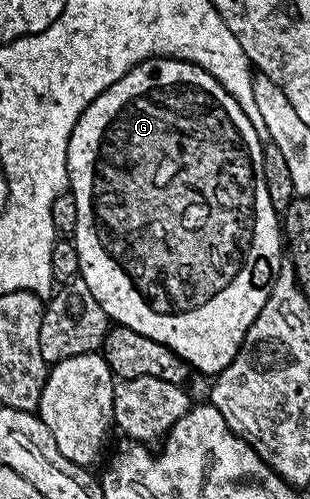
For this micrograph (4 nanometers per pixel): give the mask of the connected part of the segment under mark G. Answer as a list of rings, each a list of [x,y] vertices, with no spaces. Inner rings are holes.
[[[166,57],[146,59],[145,62],[138,63],[133,70],[127,71],[125,77],[121,77],[113,85],[109,85],[109,89],[105,89],[105,93],[98,95],[87,106],[85,113],[81,113],[81,117],[69,137],[67,177],[69,190],[77,201],[77,229],[73,236],[73,242],[77,249],[77,257],[79,258],[78,276],[89,285],[90,292],[100,302],[101,308],[104,309],[107,318],[110,319],[112,324],[128,327],[137,333],[145,333],[145,337],[153,337],[153,341],[161,341],[161,345],[173,349],[173,353],[180,355],[198,374],[200,371],[201,374],[208,375],[208,377],[214,377],[220,371],[224,371],[233,361],[233,357],[237,357],[237,353],[243,344],[245,333],[249,329],[249,325],[253,325],[253,321],[257,321],[257,313],[261,313],[261,305],[265,305],[269,293],[273,293],[273,285],[277,281],[279,270],[285,261],[285,240],[281,234],[281,219],[273,209],[273,204],[269,201],[269,193],[265,189],[265,172],[261,170],[263,144],[264,140],[257,133],[257,129],[253,129],[253,125],[249,125],[249,117],[245,117],[245,113],[241,113],[241,105],[237,105],[237,101],[233,101],[233,97],[229,97],[229,93],[225,93],[225,89],[221,89],[221,85],[213,76],[205,73],[205,69],[201,69],[195,63],[186,63],[184,59],[168,59]]]

